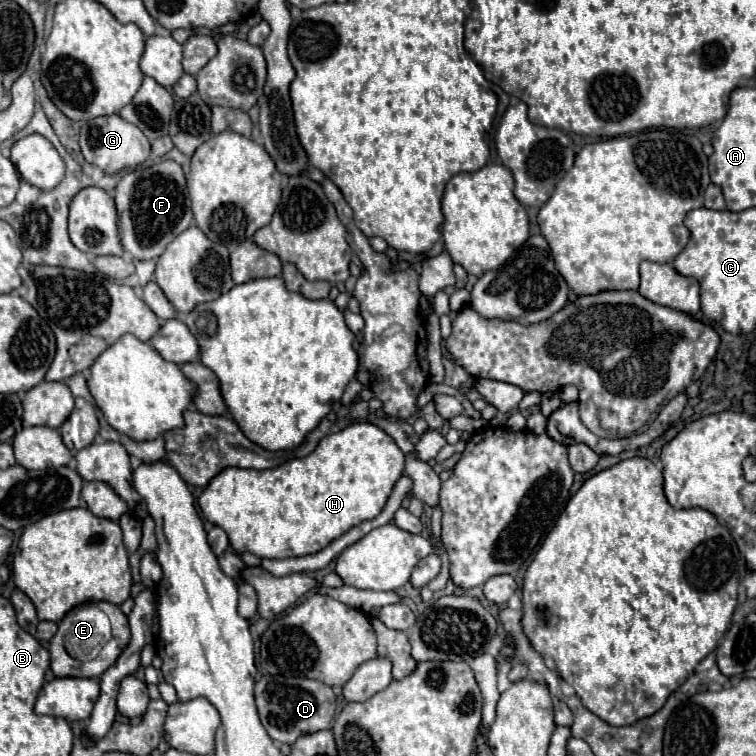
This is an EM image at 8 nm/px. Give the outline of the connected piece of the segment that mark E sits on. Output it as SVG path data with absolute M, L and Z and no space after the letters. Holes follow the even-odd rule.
M92 602L92 604L77 606L75 610L68 612L60 623L55 636L49 642L51 670L57 678L65 678L65 676L99 678L119 658L119 654L123 652L123 648L129 644L129 638L131 638L127 616L119 610L119 606L109 604L109 602ZM109 620L111 620L111 626L109 626ZM87 660L91 660L91 662L87 662Z

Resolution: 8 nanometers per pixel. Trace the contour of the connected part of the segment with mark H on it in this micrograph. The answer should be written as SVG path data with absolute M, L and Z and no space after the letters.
M355 422L337 434L325 436L309 456L295 458L277 468L225 468L203 490L199 508L209 522L221 526L227 532L231 548L237 554L251 552L259 558L291 558L291 554L307 556L323 550L331 540L339 538L363 520L375 518L383 510L403 470L405 454L395 444L395 440L389 434L381 432L377 424Z

